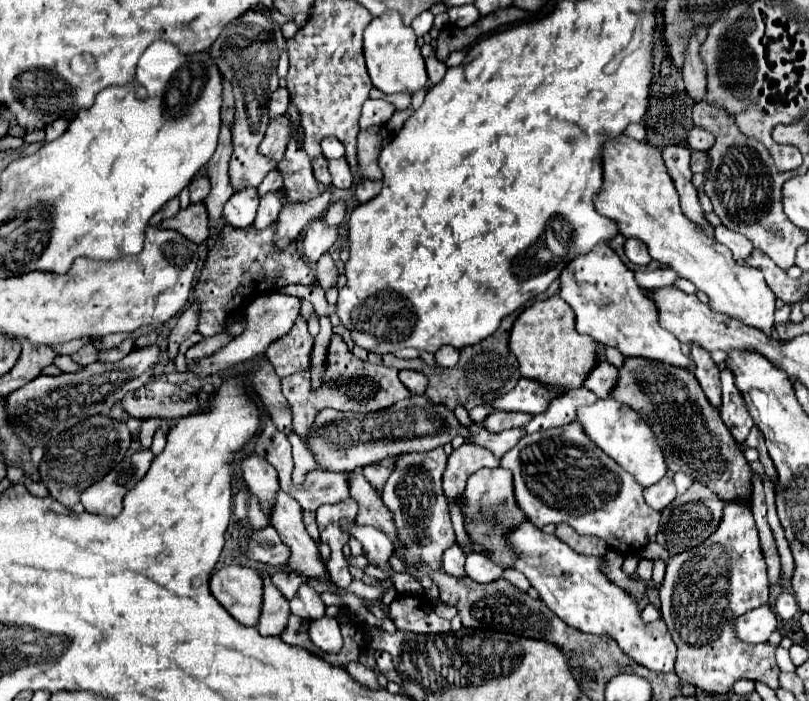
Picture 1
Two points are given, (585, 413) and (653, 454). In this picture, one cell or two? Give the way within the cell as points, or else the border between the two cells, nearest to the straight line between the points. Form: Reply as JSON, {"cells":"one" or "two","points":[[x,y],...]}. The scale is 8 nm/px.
{"cells":"one","points":[[609,445]]}

